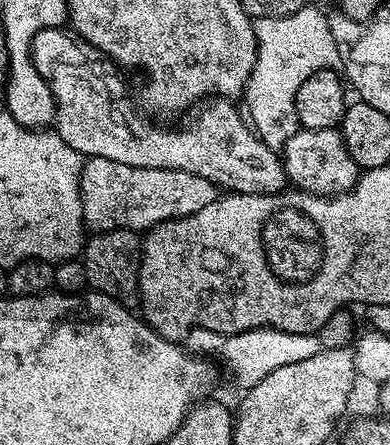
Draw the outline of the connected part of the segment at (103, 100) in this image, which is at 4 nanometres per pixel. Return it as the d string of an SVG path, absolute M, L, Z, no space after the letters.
M63 27L37 31L37 35L31 43L31 62L33 63L33 67L37 71L37 75L39 75L41 79L45 79L45 83L55 100L55 119L53 122L54 132L59 133L61 139L65 139L65 143L69 143L69 147L73 147L73 151L83 154L84 158L100 157L101 159L113 159L113 163L125 163L129 167L149 167L150 169L176 169L177 171L189 171L193 175L199 175L201 179L209 179L220 190L230 191L231 193L244 193L245 195L265 195L266 193L269 193L272 195L279 195L282 194L281 191L283 188L288 188L289 182L287 180L287 172L283 170L282 156L280 156L276 150L270 149L260 137L256 136L254 130L249 128L244 114L240 112L240 110L240 114L235 110L234 105L236 104L232 100L224 97L215 97L214 99L204 100L202 104L190 114L190 117L192 117L191 122L189 122L188 125L183 125L180 129L162 129L161 126L154 125L151 121L146 121L146 119L143 118L125 98L118 97L118 95L114 93L114 91L111 90L110 83L99 74L98 63L90 61L90 59L86 57L86 53L89 53L88 46L84 44L78 36L72 35Z

